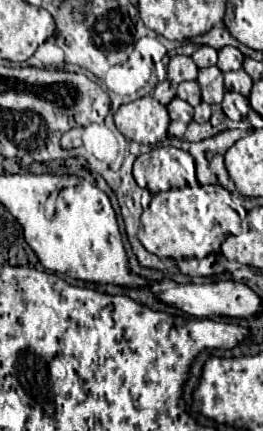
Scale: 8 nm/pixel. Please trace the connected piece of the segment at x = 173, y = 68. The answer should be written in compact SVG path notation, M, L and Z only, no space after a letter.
M174 55L168 63L168 79L174 83L182 83L182 81L190 81L196 79L198 75L198 67L196 63L186 57L186 55Z

